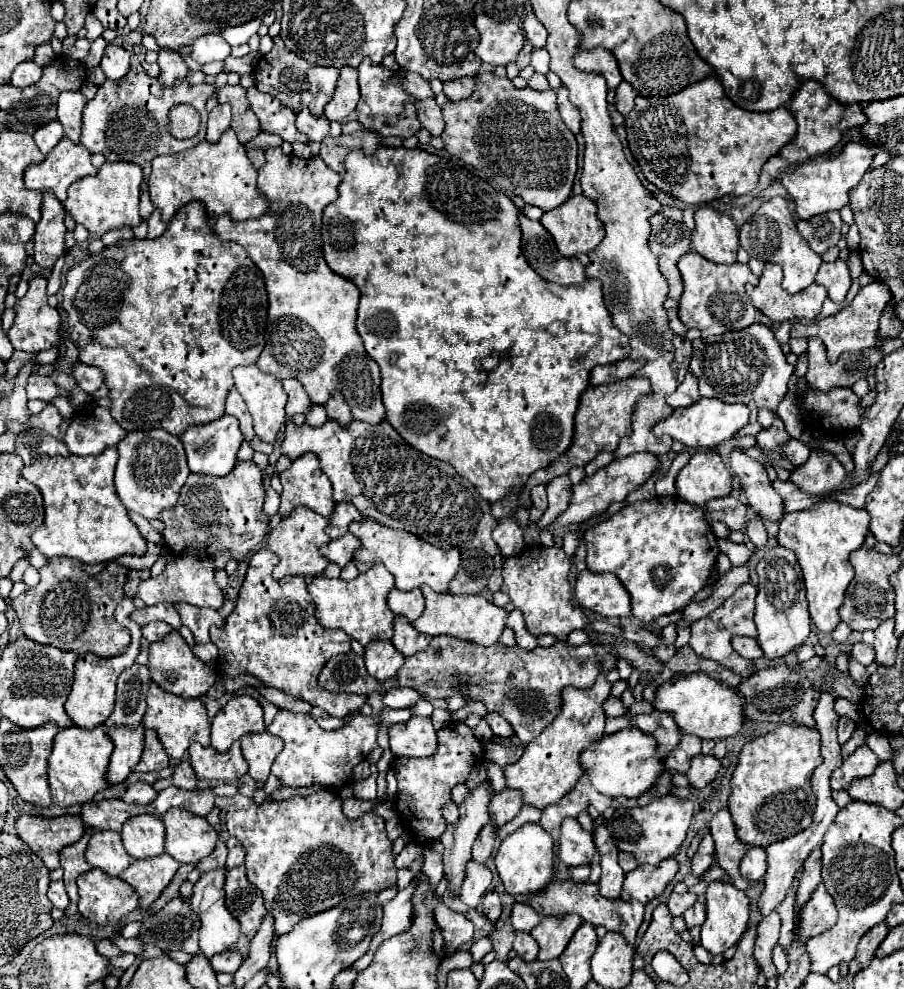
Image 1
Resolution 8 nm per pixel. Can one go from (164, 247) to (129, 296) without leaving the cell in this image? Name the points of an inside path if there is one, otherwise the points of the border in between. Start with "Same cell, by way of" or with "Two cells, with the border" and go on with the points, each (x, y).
Same cell, by way of (148, 272)

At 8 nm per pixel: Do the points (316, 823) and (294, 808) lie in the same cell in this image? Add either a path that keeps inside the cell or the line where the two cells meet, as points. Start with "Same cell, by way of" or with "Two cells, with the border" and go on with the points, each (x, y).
Same cell, by way of (303, 822)

